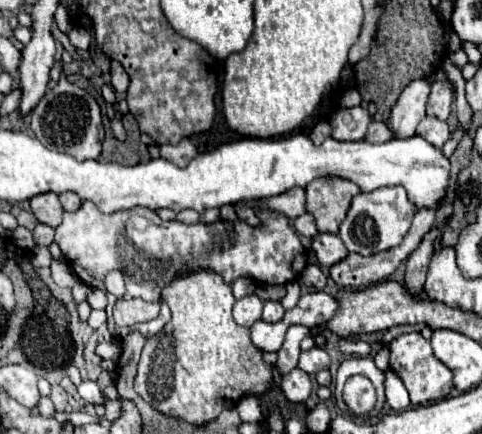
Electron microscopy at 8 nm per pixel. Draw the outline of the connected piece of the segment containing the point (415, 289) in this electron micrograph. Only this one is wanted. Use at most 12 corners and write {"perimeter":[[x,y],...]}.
{"perimeter":[[440,228],[424,234],[406,262],[406,290],[422,292]]}

